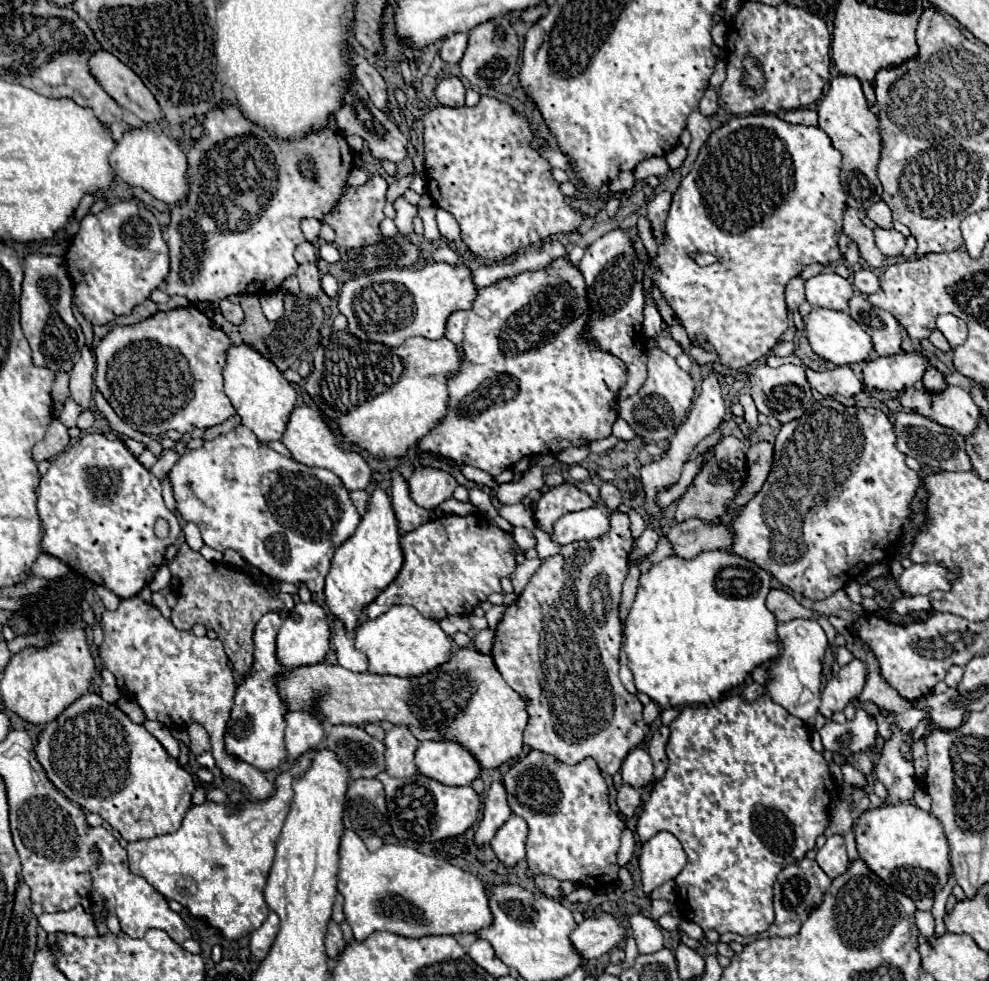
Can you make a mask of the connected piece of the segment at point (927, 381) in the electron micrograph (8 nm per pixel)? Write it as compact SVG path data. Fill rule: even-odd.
M930 365L926 371L924 371L924 377L922 377L922 385L928 393L938 393L942 389L946 389L946 379L944 379L944 373L938 371L934 365Z

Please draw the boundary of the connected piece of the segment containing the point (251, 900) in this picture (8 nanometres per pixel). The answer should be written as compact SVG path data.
M316 749L306 751L294 763L290 763L288 769L278 773L274 781L274 793L268 799L254 801L246 797L242 791L232 791L228 795L228 803L224 805L214 803L214 801L204 801L202 805L194 805L184 815L182 825L174 833L156 835L152 839L140 839L140 841L128 843L130 871L136 875L142 875L164 897L182 903L194 917L204 917L212 927L220 929L220 933L226 939L240 939L256 931L270 913L264 901L264 887L266 887L268 873L276 855L276 839L280 835L280 829L288 815L288 807L292 803L292 795L294 795L292 781L310 767L314 753Z

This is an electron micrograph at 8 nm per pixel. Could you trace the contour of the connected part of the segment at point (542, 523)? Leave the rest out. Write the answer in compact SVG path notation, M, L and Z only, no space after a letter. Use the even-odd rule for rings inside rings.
M562 483L562 485L542 493L542 497L538 499L536 509L534 509L534 519L542 531L552 533L552 527L560 517L564 517L566 513L572 513L572 511L588 509L592 505L594 505L594 501L586 491L582 491L570 483Z

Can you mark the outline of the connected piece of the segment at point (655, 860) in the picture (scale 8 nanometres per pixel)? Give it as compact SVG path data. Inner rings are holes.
M664 831L642 845L638 863L642 871L644 895L650 897L656 887L674 879L684 869L686 855L680 841L672 833Z

